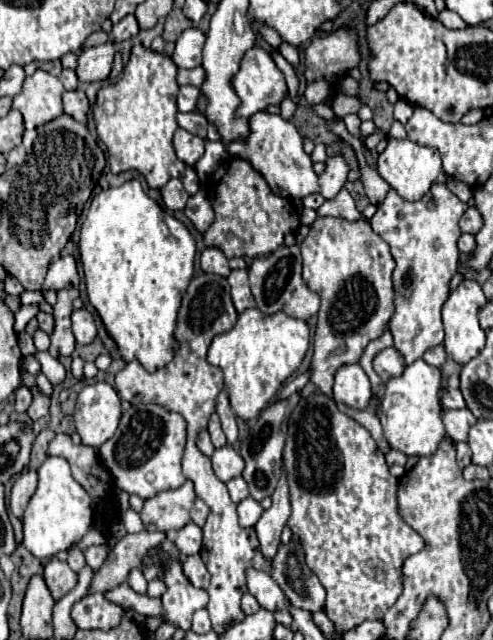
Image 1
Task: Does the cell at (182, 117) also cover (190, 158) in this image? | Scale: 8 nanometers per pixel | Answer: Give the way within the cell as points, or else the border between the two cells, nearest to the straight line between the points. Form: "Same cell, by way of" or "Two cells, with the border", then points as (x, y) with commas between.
Two cells, with the border (178, 127), (184, 128), (185, 130), (187, 130), (187, 132), (190, 132), (191, 134), (194, 134), (195, 136), (204, 139)

